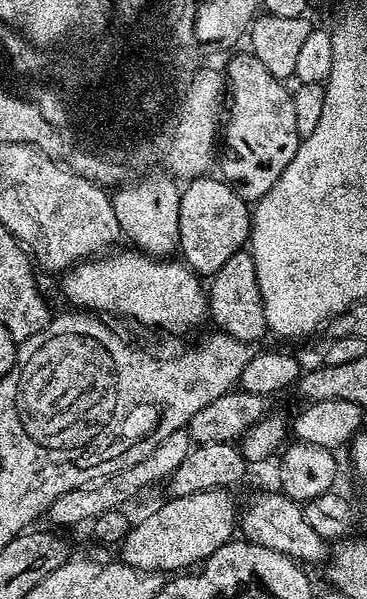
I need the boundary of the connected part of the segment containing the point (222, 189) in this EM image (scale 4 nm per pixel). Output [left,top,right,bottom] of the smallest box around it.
[178,175,252,275]

